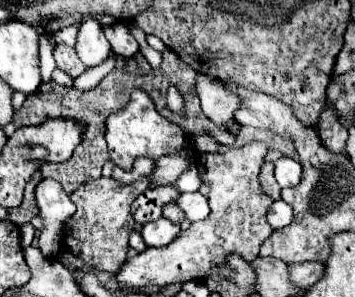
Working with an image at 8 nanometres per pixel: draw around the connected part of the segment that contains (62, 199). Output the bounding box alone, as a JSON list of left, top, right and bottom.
[35,179,75,257]

